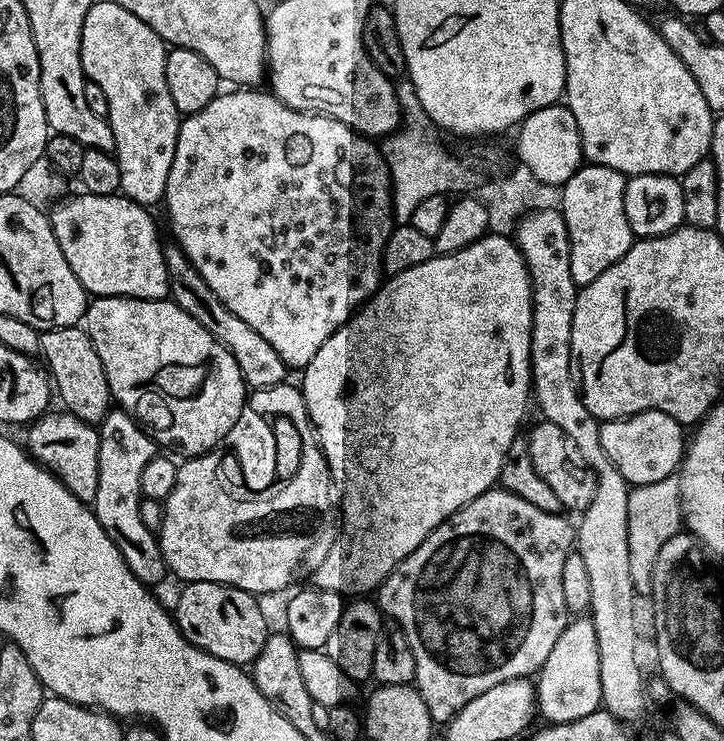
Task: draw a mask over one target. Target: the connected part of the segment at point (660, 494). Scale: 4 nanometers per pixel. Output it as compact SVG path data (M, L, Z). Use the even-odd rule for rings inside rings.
M679 475L667 476L661 482L635 485L630 490L627 507L627 542L629 543L631 581L634 582L637 595L644 598L651 595L654 564L657 562L658 553L670 538L681 531L682 525Z

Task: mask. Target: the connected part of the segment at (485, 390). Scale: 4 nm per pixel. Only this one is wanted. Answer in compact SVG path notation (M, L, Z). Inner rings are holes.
M486 234L478 242L466 246L457 252L446 252L431 256L422 266L413 266L411 270L402 270L402 274L397 276L388 276L381 283L380 287L372 293L370 299L359 310L353 312L352 317L340 327L337 332L330 334L326 342L322 342L322 350L310 358L310 362L302 370L304 376L304 400L302 407L306 413L307 419L311 420L313 428L316 429L316 437L320 440L320 448L324 451L324 457L328 463L328 469L332 475L333 481L337 485L344 484L344 525L340 528L340 537L328 548L328 553L324 556L324 561L316 568L315 587L322 590L334 590L343 594L345 597L352 598L357 594L368 594L368 591L379 589L384 583L384 579L398 566L398 562L406 559L414 549L427 538L436 527L450 514L454 514L462 506L466 506L478 494L482 494L487 488L493 487L499 481L502 462L508 457L508 451L512 449L512 443L521 435L520 423L524 420L524 411L530 408L530 393L532 392L532 351L530 342L532 341L532 275L528 273L528 264L524 261L524 255L516 249L515 239L507 235Z

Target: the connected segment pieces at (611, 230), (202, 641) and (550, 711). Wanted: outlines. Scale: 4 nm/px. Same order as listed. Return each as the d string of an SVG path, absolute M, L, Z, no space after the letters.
M589 163L581 166L563 185L562 215L570 238L570 278L574 278L574 282L578 286L594 282L594 278L598 278L598 274L602 274L602 270L610 270L610 266L614 266L614 262L618 262L618 258L622 258L622 254L626 254L626 250L630 250L630 246L634 242L630 222L626 222L624 195L627 185L628 180L623 172L610 170L610 166Z
M188 582L183 585L174 607L180 633L206 654L231 664L251 665L270 634L268 620L253 593L218 582Z
M569 619L534 683L539 715L544 715L548 724L574 722L598 711L602 704L602 678L598 670L598 634L594 634L591 619Z

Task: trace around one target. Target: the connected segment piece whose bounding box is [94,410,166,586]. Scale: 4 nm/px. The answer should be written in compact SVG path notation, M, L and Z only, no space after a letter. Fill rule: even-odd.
M109 411L98 425L100 445L98 446L98 494L94 511L102 530L118 546L118 554L126 558L126 566L144 584L156 586L166 576L162 550L157 533L146 530L140 510L142 470L158 454L158 445L145 429L141 428L127 412Z

